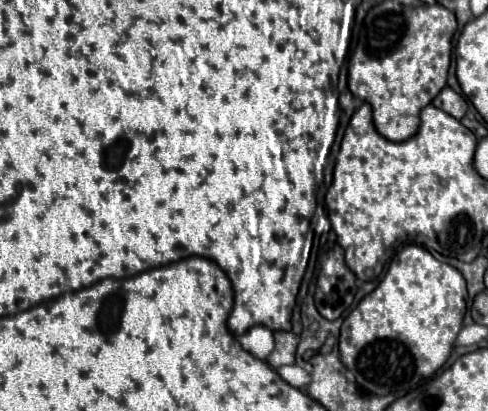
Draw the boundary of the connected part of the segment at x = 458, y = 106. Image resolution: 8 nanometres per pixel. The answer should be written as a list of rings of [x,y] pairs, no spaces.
[[[445,86],[441,90],[441,94],[433,100],[433,106],[437,106],[439,110],[445,110],[447,114],[451,114],[457,120],[461,120],[465,116],[465,112],[467,112],[465,98],[461,94],[457,94],[455,90],[451,90],[449,86]]]

